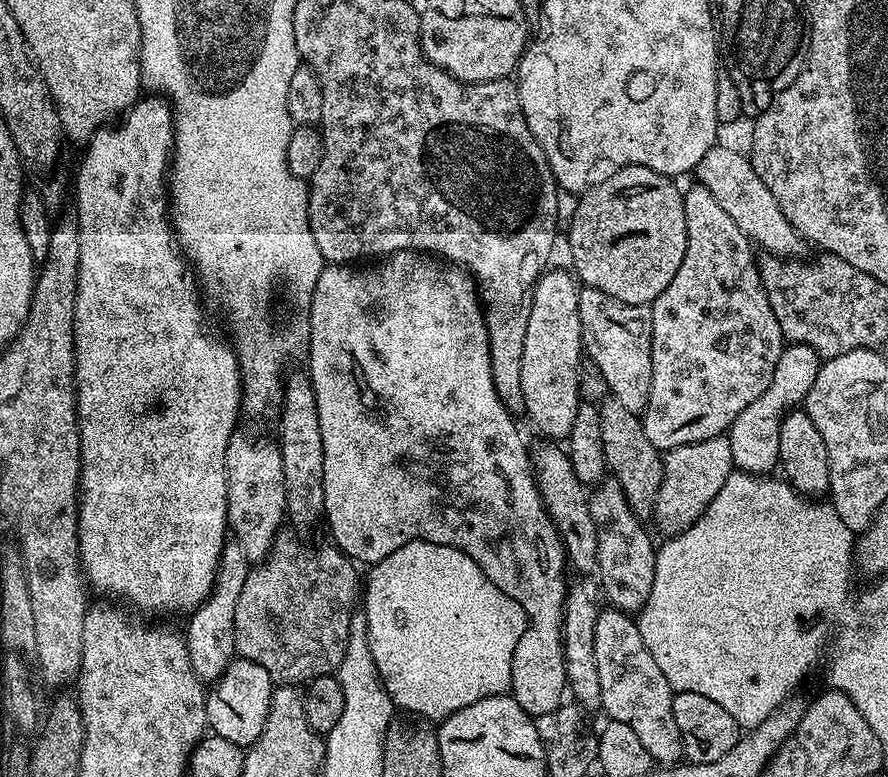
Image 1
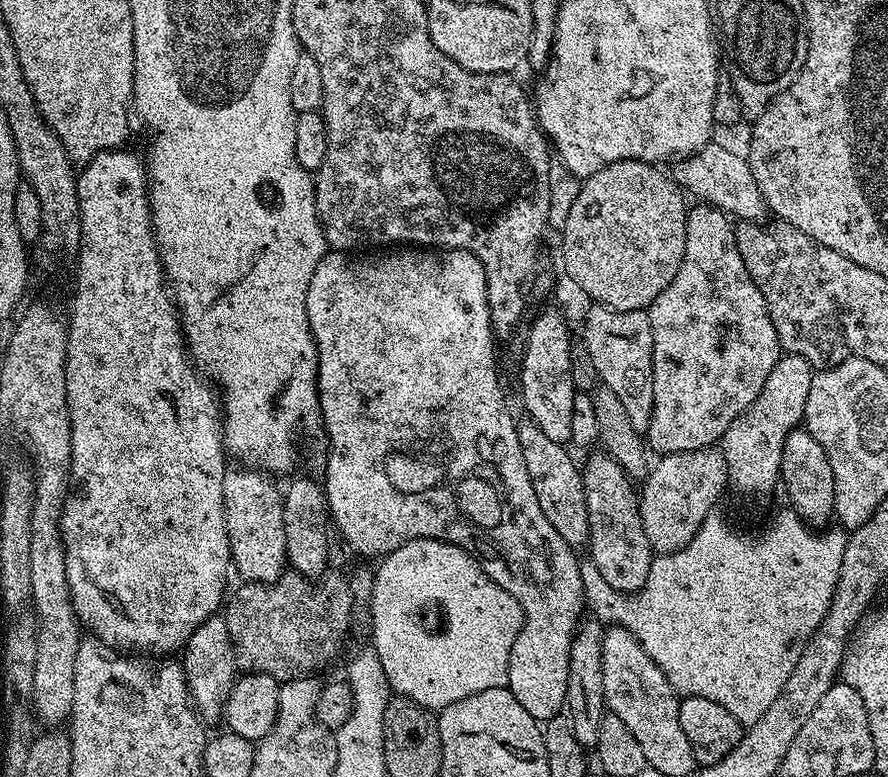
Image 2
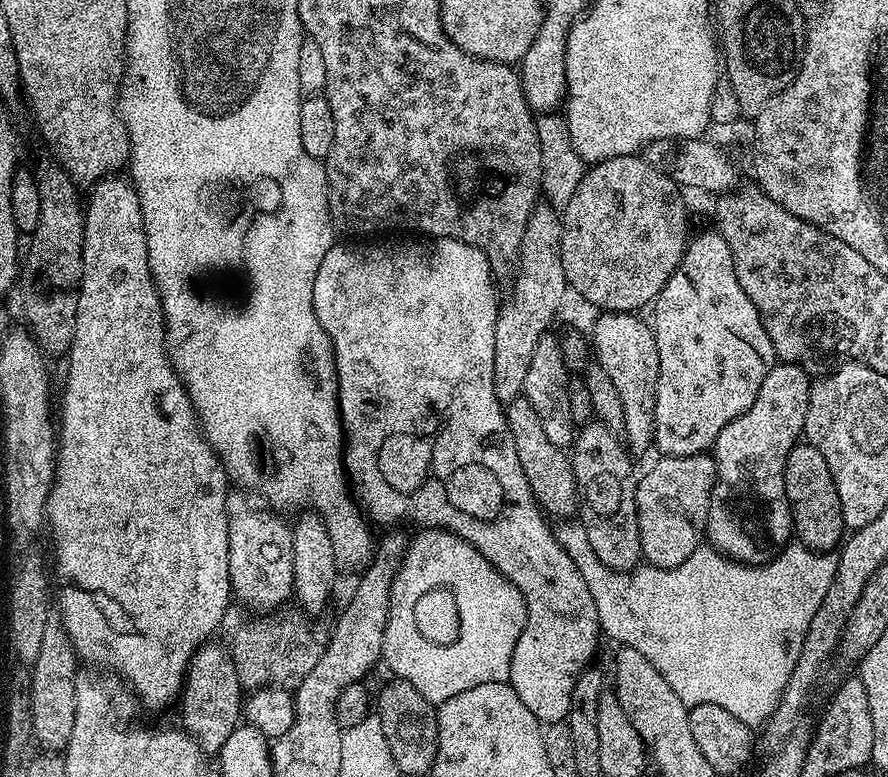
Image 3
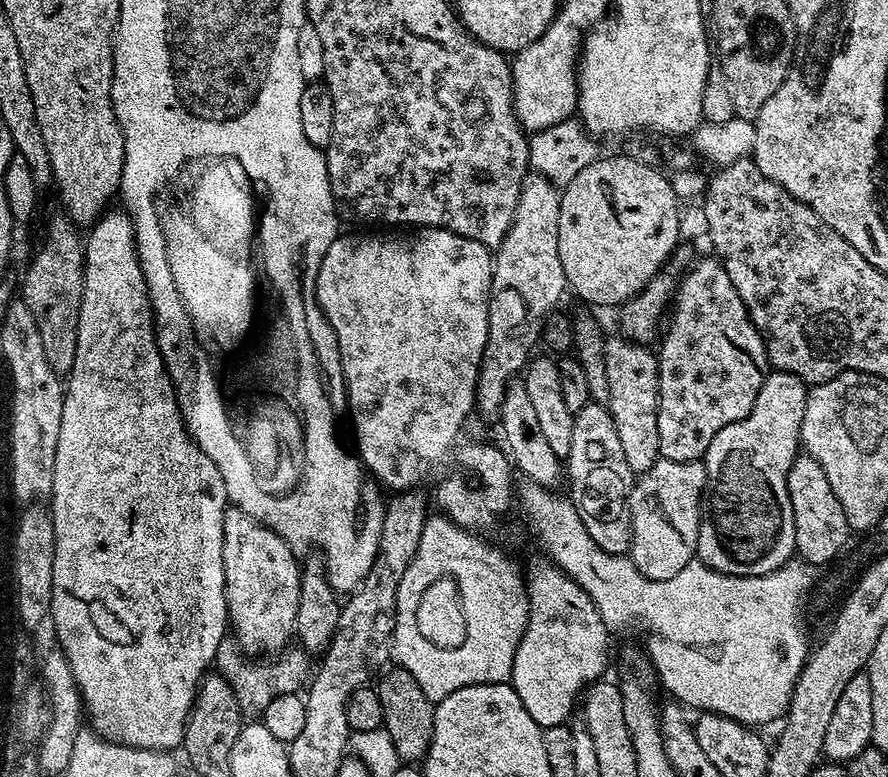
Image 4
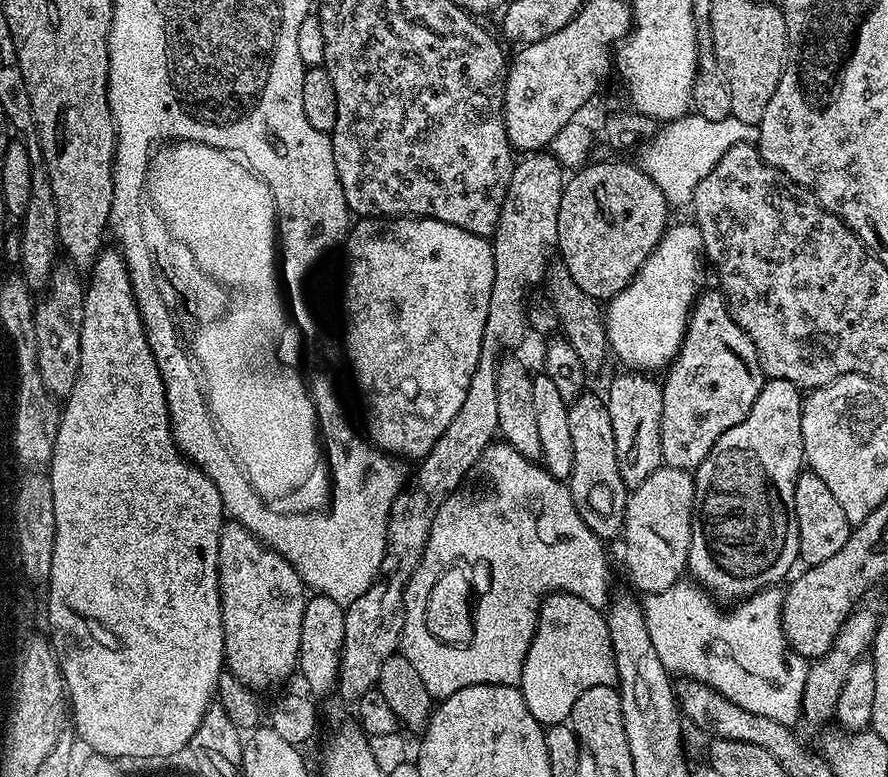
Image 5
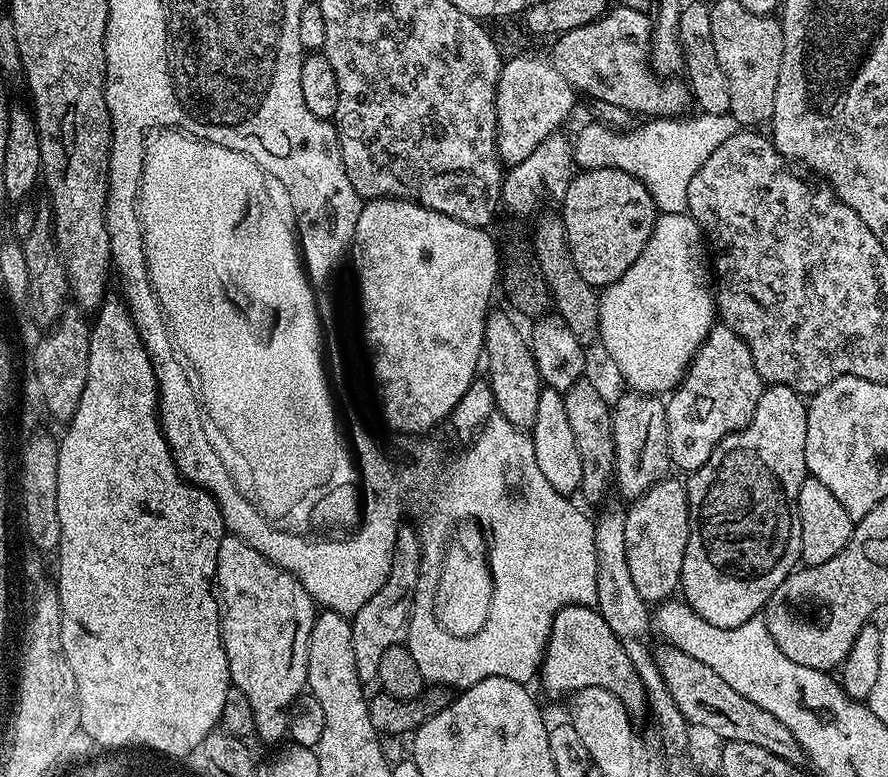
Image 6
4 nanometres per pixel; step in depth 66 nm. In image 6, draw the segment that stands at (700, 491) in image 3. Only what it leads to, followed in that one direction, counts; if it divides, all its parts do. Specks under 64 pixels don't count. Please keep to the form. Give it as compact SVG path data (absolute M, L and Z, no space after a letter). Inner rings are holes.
M673 478L658 481L646 494L635 497L627 509L626 518L626 566L630 568L630 578L638 586L638 594L649 602L664 602L680 587L682 558L686 554L688 541L688 489Z

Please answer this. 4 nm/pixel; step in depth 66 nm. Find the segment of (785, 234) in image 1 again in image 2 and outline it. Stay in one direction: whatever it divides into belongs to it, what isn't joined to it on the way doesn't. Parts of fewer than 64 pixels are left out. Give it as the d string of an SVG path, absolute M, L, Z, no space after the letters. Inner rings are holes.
M710 142L694 154L675 161L670 168L672 179L689 197L696 196L692 198L719 208L737 221L763 221L768 212L768 203L762 198L762 190L758 190L758 182L754 182L754 174L747 159L741 153L739 156L738 153L716 143Z

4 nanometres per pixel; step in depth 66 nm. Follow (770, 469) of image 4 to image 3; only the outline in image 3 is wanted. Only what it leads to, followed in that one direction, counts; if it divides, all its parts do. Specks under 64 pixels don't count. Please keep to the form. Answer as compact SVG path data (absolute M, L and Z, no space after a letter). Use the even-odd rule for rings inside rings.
M777 362L762 378L758 398L734 422L730 422L718 434L710 452L716 462L716 484L710 494L706 540L717 552L739 564L765 564L780 555L780 551L793 539L792 511L784 489L784 467L790 450L801 439L806 422L806 410L810 406L813 381L798 366Z

